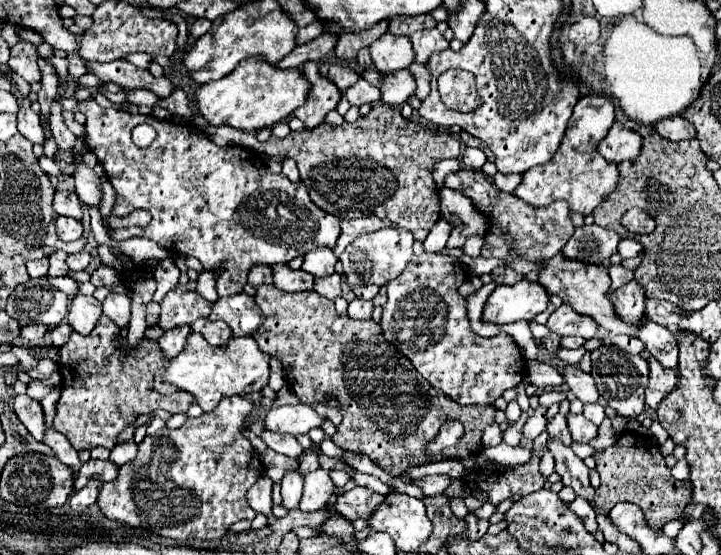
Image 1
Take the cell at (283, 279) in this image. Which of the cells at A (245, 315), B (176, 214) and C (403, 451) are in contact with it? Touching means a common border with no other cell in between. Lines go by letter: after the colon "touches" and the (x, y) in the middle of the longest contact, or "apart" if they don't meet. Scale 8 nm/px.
A: apart
B: touches (279, 264)
C: touches (292, 291)

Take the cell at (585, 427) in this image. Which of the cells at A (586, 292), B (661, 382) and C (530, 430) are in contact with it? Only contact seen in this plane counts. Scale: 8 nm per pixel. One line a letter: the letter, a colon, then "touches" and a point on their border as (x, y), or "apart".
A: apart
B: apart
C: apart

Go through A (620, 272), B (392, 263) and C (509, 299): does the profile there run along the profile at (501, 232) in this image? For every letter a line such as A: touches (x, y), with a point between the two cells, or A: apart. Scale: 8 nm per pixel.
A: apart
B: apart
C: apart

